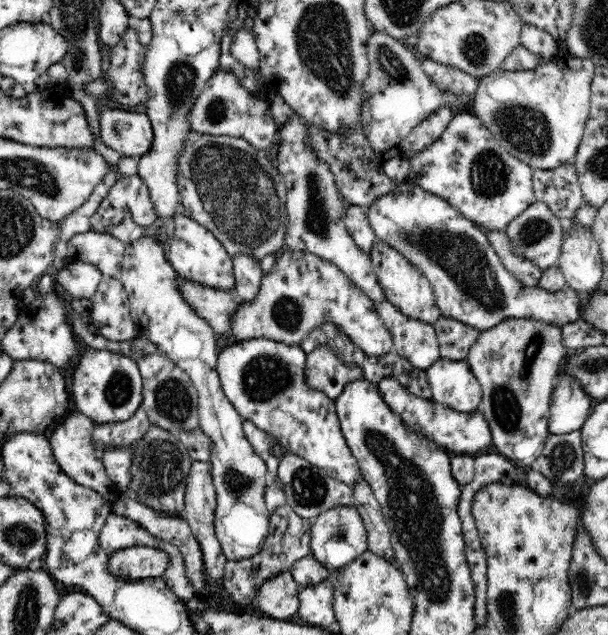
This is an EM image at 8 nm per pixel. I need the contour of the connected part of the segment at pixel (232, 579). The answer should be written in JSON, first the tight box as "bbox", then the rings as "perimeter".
{"bbox":[222,481,312,606],"perimeter":[[[278,481],[269,484],[265,488],[265,504],[270,514],[270,531],[262,549],[255,556],[240,560],[228,560],[224,568],[224,579],[222,590],[224,596],[238,606],[254,604],[257,591],[261,585],[268,580],[277,578],[278,574],[287,572],[304,556],[311,555],[309,547],[310,530],[312,519],[301,518],[290,506],[286,499],[286,494]]]}

